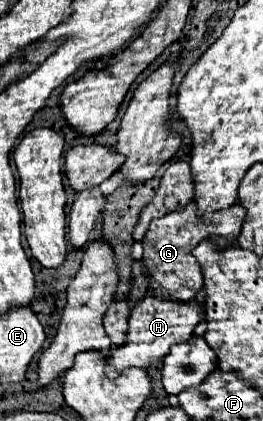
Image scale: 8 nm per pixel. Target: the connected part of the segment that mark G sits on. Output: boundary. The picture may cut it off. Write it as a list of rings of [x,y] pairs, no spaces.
[[[189,203],[183,211],[169,213],[161,219],[153,219],[149,225],[149,231],[145,233],[143,243],[143,267],[145,275],[149,277],[149,289],[147,293],[157,299],[169,299],[169,301],[191,301],[197,297],[197,293],[203,287],[201,267],[197,259],[191,255],[191,251],[201,243],[203,239],[213,239],[217,243],[217,249],[229,247],[237,235],[241,233],[245,211],[237,203],[229,209],[205,213],[205,217],[199,217],[195,211],[195,203]]]

